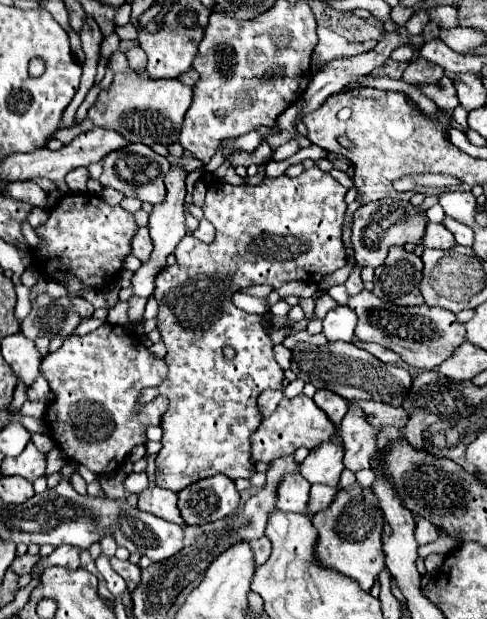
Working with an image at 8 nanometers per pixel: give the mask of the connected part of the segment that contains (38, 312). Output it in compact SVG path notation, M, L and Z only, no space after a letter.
M39 293L31 303L31 313L21 323L21 333L31 341L37 337L71 337L79 323L81 317L73 309L69 295L53 299Z

